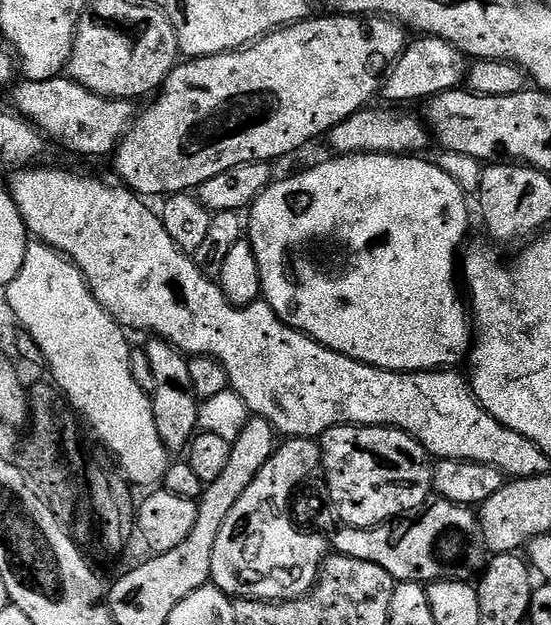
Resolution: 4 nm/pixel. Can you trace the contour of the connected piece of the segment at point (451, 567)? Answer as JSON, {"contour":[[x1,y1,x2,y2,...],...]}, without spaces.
{"contour":[[438,496,426,501,420,509,373,529,337,527,331,536,331,545,336,552,351,559,363,559,375,563,375,567,383,567,383,571,393,576,394,582,472,582,487,564,478,514,472,508]]}

